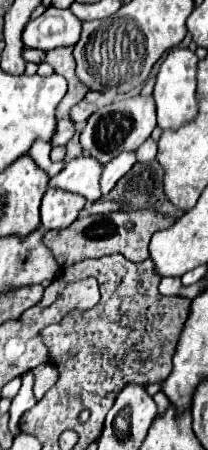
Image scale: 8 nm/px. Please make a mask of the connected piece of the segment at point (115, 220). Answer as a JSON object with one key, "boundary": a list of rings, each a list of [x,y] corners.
{"boundary":[[[129,210],[129,212],[109,212],[85,216],[81,214],[65,230],[49,230],[43,236],[43,244],[49,248],[59,267],[68,267],[85,260],[101,258],[107,254],[123,254],[131,262],[143,262],[149,258],[149,240],[155,232],[173,226],[173,218],[167,218],[155,210]]]}

